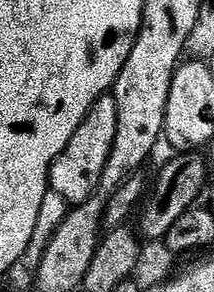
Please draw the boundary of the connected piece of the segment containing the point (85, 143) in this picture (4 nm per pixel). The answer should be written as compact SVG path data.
M107 93L94 104L91 112L87 112L75 136L71 136L71 144L67 144L67 148L63 148L60 156L53 161L53 167L49 170L50 191L63 196L63 200L70 204L86 202L93 197L115 144L115 128L119 128L119 108L112 93Z

